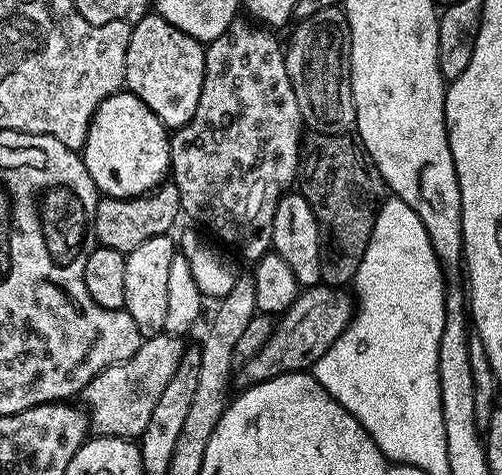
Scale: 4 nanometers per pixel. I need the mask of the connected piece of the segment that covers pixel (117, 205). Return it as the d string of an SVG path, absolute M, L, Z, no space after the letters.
M171 180L161 183L155 190L141 194L138 198L102 197L95 208L93 231L98 243L107 248L115 248L123 255L129 254L139 244L151 240L160 234L169 234L176 224L177 217L182 217L179 188Z

